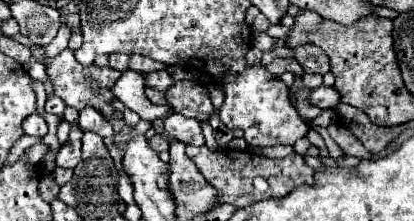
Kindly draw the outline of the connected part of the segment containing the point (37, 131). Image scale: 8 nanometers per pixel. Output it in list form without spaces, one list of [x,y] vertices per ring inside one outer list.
[[[32,113],[30,117],[26,117],[22,123],[22,129],[30,137],[44,137],[48,133],[48,125],[46,125],[44,117],[40,117],[38,113]]]

